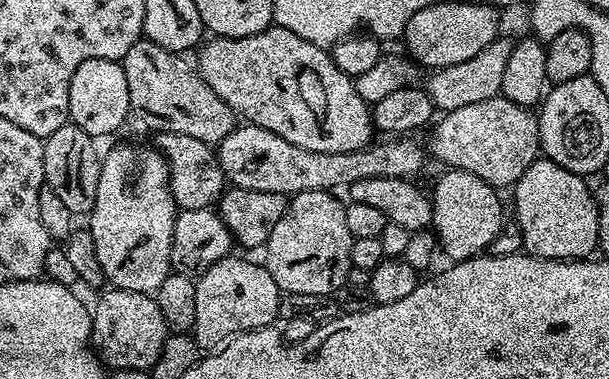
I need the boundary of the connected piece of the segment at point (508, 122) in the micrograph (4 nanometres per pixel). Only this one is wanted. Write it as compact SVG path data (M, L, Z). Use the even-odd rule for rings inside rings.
M499 96L445 111L441 117L429 131L431 152L443 162L443 167L472 172L489 186L513 187L540 156L538 115L531 107L512 104L512 100Z

